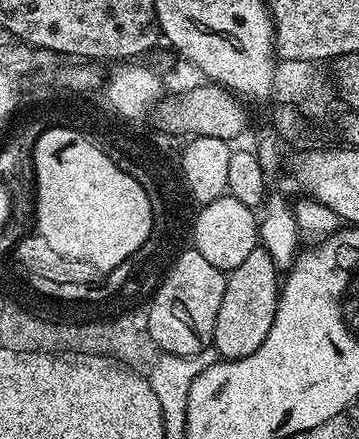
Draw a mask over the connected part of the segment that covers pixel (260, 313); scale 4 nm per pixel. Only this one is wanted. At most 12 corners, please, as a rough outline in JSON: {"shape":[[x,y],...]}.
{"shape":[[261,247],[226,274],[213,349],[245,359],[265,343],[281,271]]}

